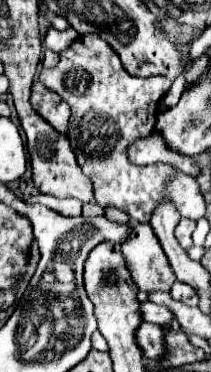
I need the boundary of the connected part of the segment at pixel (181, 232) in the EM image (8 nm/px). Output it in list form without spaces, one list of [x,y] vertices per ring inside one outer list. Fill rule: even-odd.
[[[181,219],[179,225],[175,227],[175,237],[177,237],[177,241],[179,241],[179,245],[183,249],[189,249],[193,245],[193,241],[191,241],[193,229],[195,229],[195,221],[193,219]]]

